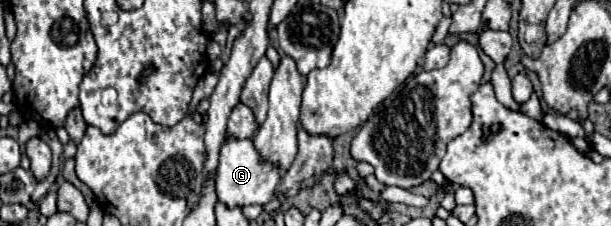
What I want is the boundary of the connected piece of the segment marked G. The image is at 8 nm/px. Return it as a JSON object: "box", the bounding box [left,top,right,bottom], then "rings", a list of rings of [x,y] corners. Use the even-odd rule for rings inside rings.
{"box":[216,138,278,208],"rings":[[[226,138],[220,150],[220,164],[216,168],[216,194],[228,208],[242,208],[250,204],[268,204],[278,184],[278,172],[272,164],[262,164],[252,140],[230,140]]]}

